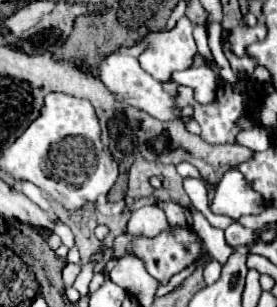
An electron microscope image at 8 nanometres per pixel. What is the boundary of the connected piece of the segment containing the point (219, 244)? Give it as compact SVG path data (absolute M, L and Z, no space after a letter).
M193 210L191 216L193 216L193 230L195 230L195 234L203 240L205 250L207 250L217 262L223 264L223 262L229 258L229 254L233 252L233 250L225 244L223 230L213 228L199 210Z

